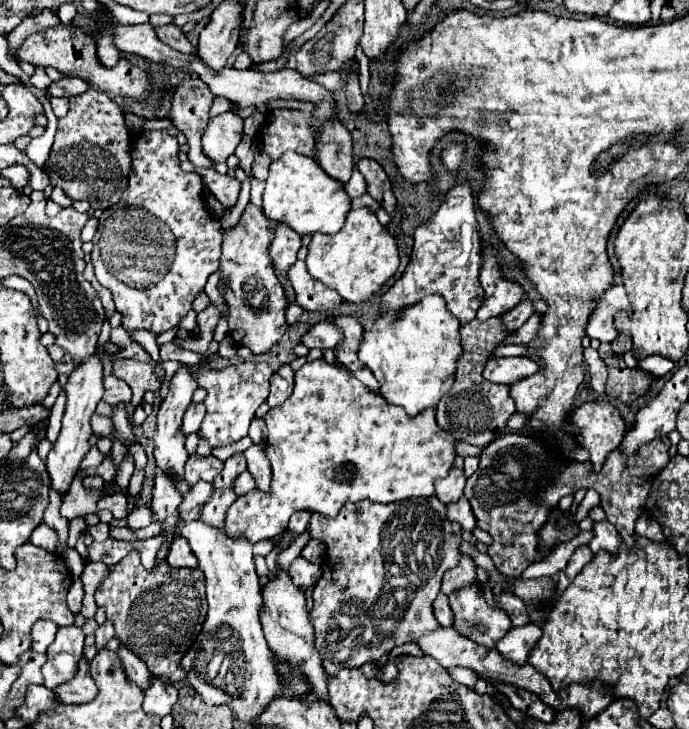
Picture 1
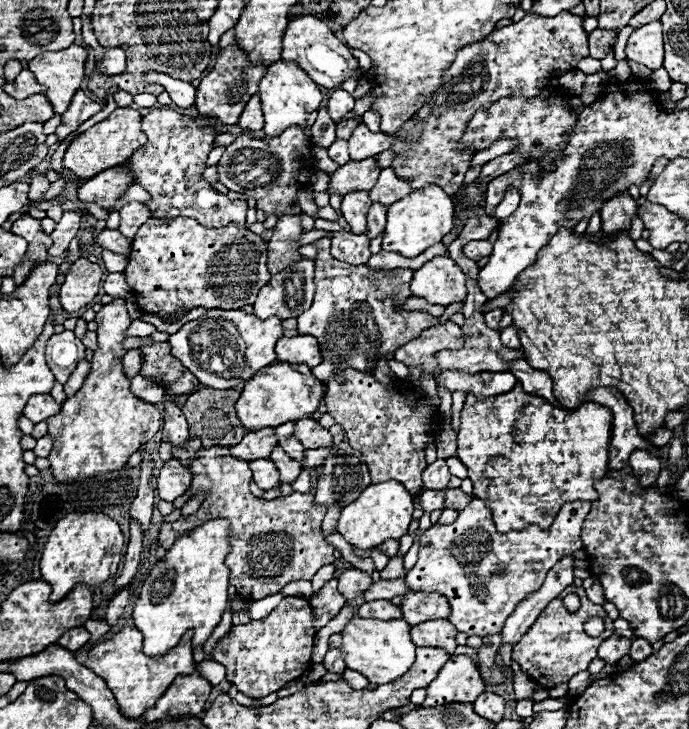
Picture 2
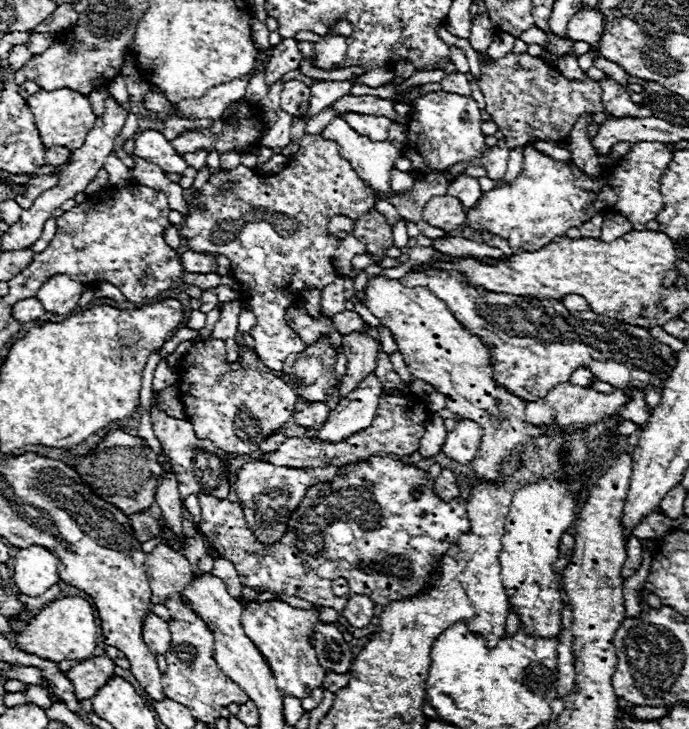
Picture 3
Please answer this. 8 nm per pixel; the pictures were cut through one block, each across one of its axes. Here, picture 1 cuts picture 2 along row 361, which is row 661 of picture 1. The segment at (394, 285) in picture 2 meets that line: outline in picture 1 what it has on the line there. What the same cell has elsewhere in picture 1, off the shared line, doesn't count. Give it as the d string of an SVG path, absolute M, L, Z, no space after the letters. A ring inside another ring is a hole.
M438 496L408 498L390 504L370 500L348 502L336 518L312 514L306 532L310 538L326 544L322 578L316 582L316 590L312 594L314 606L310 616L318 654L328 674L336 676L342 668L360 668L366 662L378 662L396 646L418 642L418 638L440 628L432 602L440 592L444 572L454 568L462 558L462 526L448 520L446 504L442 504Z

